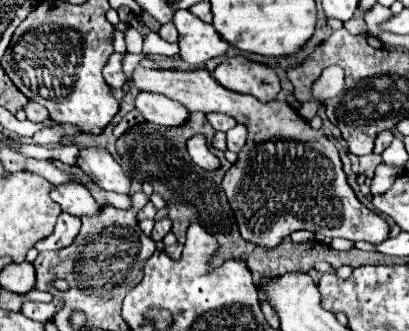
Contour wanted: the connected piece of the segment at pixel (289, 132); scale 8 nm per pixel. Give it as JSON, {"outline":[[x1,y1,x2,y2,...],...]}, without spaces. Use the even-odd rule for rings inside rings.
{"outline":[[138,66,132,78,132,86,144,90,144,92,156,92,164,94,180,104,184,104,190,112,222,112,232,116,236,122,244,122,248,126,248,142,238,154,238,160,230,166,222,180,222,188,228,196,228,202,236,214,236,222,240,228,240,234,244,240,256,244,256,246,268,246,274,248,282,242,284,236,296,232,296,230,310,230,318,238,346,238,346,240,366,240,370,244,380,244,388,238,390,228,388,222,380,216,370,212,354,194,350,184,346,182,346,174,342,170,342,162,338,156,336,146,322,134,322,130,312,130,306,120,300,118,300,114,292,108,288,102,272,100,268,104,256,102,256,98,250,98,246,94,234,94,232,90,226,90,220,86,208,70,194,70,194,72,164,72,164,70,152,70]]}

